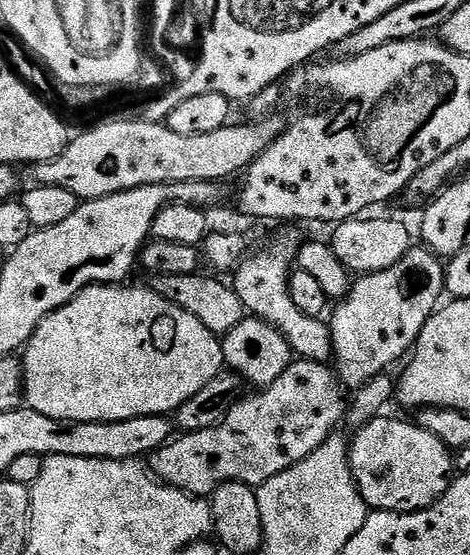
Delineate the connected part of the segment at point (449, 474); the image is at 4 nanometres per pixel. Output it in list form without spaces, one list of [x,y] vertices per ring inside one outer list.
[[[376,417],[370,423],[366,423],[364,427],[358,428],[354,432],[355,436],[350,436],[349,450],[351,452],[351,472],[355,478],[357,489],[361,493],[361,497],[367,502],[371,511],[424,511],[426,507],[432,507],[438,499],[441,498],[447,488],[451,486],[453,478],[453,455],[445,444],[437,437],[433,437],[433,433],[425,433],[425,429],[419,427],[418,422],[402,423],[399,419],[387,419],[388,417]]]

